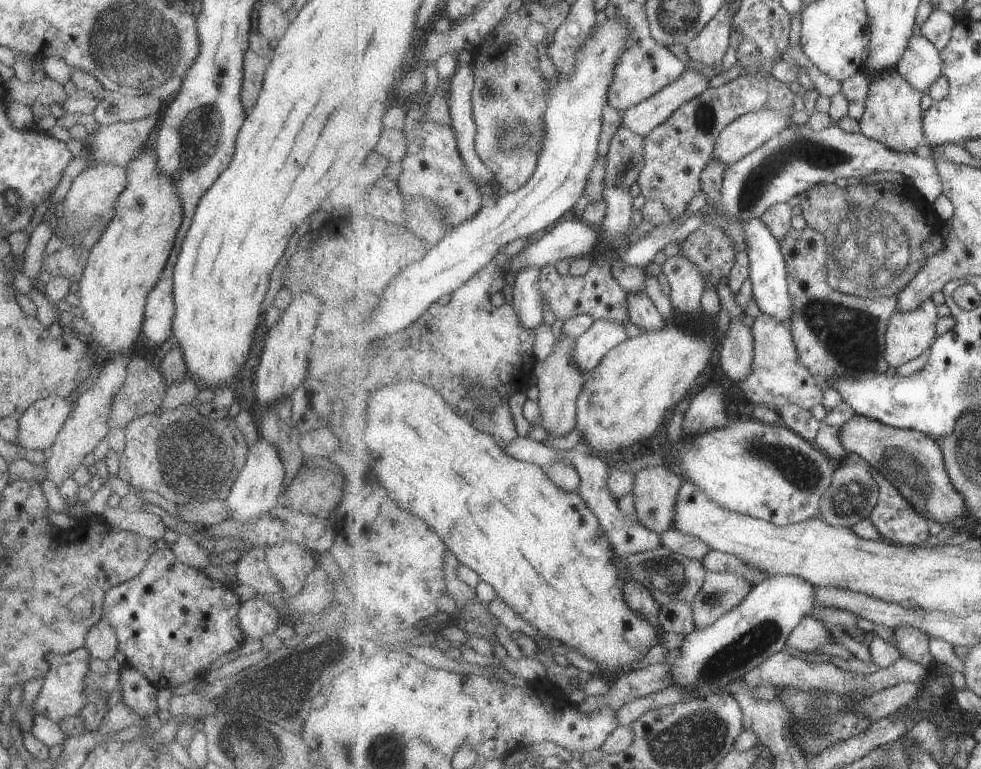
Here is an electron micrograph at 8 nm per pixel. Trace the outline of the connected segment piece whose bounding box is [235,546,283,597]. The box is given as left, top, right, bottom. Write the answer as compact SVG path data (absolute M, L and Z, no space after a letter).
M254 546L249 552L243 553L241 560L236 562L236 580L247 584L257 595L269 597L273 594L283 594L281 585L270 574L265 562L264 547Z

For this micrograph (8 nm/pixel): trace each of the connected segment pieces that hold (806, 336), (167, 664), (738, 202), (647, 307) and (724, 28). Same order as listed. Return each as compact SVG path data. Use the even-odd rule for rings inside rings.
M809 226L800 231L792 228L780 245L788 266L790 293L793 296L794 313L792 324L789 326L800 354L799 362L809 368L816 381L823 387L830 386L837 377L867 380L884 375L890 366L885 356L888 322L898 310L898 294L868 299L835 290L828 281L833 246L829 244L824 234Z
M169 548L157 549L147 559L137 576L110 588L102 600L102 616L113 627L118 640L118 649L124 654L125 665L138 670L153 686L175 688L183 682L198 678L208 670L216 658L238 649L244 642L237 622L241 602L227 586L210 579L202 569L181 563Z
M807 122L796 125L794 128L787 127L773 138L770 138L763 146L756 148L751 154L742 158L739 162L726 168L724 183L721 189L722 197L715 207L721 207L724 213L739 217L741 220L761 219L762 216L777 203L786 203L793 196L799 196L815 187L830 185L837 178L861 178L873 172L900 172L908 177L912 184L920 191L931 204L944 192L944 184L936 167L933 157L921 157L916 153L902 153L893 150L881 141L869 138L861 133L850 133L834 124L829 128L816 131Z
M647 292L628 295L629 301L629 320L638 325L642 330L660 329L666 324L667 320L663 318L657 305Z
M726 1L721 10L711 22L701 31L701 34L687 45L688 55L691 60L721 70L723 56L731 44L733 32L733 19L736 14L731 12L733 1Z

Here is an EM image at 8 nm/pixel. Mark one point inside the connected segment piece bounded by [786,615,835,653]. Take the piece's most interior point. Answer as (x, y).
(811, 633)

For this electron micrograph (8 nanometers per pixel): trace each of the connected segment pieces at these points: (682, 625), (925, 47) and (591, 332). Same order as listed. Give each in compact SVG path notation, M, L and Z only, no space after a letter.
M675 601L663 605L658 622L665 632L682 633L685 636L696 629L693 606L687 601Z
M922 32L913 35L896 69L917 90L927 90L942 75L940 50Z
M599 319L576 340L574 361L582 373L590 374L598 367L603 357L616 346L627 340L627 326L619 321Z

